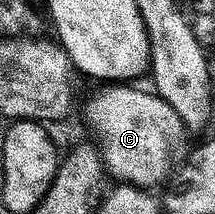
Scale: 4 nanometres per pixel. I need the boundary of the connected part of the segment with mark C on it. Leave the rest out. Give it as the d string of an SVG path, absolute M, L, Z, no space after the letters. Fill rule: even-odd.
M109 85L106 91L101 91L89 104L85 107L85 119L89 122L89 127L93 130L93 135L96 146L101 152L101 160L105 163L106 172L110 176L113 175L117 178L116 182L121 185L128 185L130 187L139 187L142 189L157 189L157 186L168 184L171 176L174 174L175 168L186 158L187 152L190 150L191 144L189 145L189 139L191 139L190 132L186 131L183 121L179 121L179 113L175 113L175 109L171 109L171 105L167 105L167 101L163 101L160 95L156 93L150 93L148 95L145 91L136 91L136 86L133 85Z

